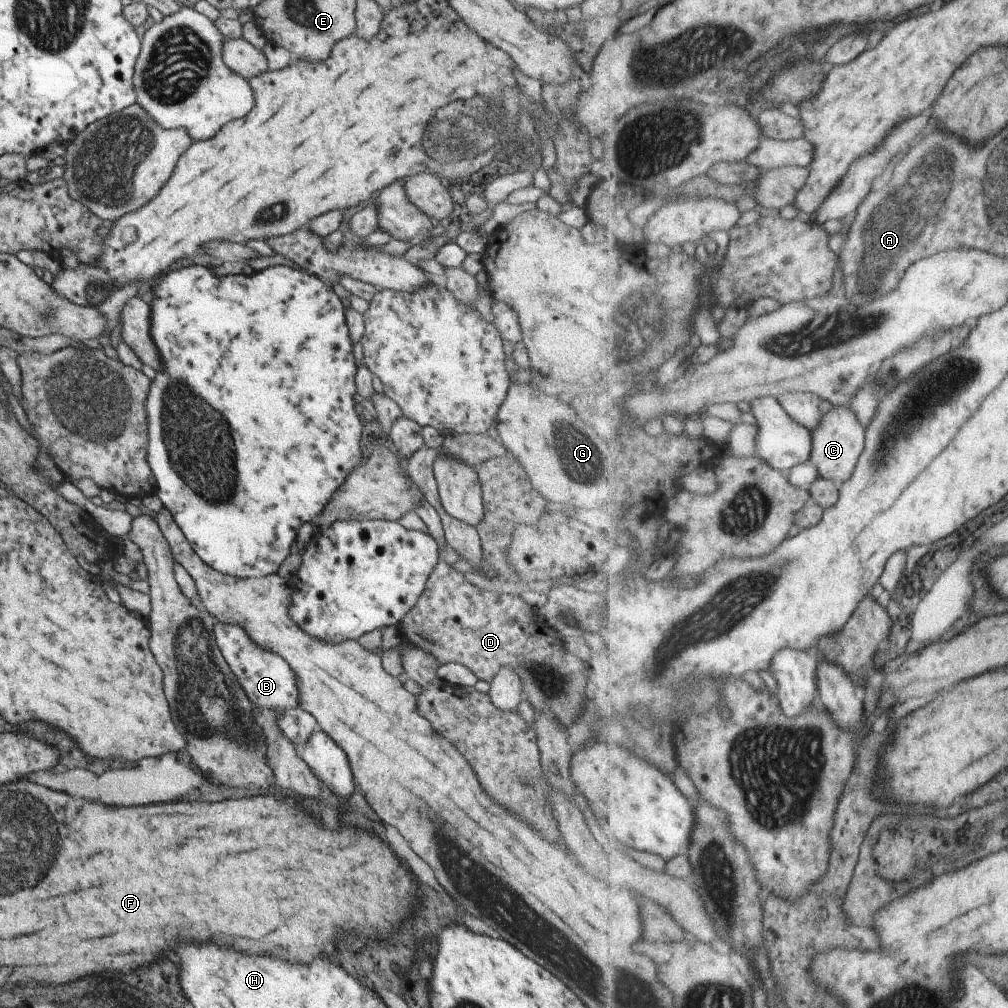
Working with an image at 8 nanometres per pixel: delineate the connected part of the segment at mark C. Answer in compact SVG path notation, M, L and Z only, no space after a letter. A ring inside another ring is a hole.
M834 404L819 421L812 432L813 450L810 461L819 472L819 476L831 479L841 486L855 473L857 463L864 454L866 428L863 428L857 415L848 404Z

